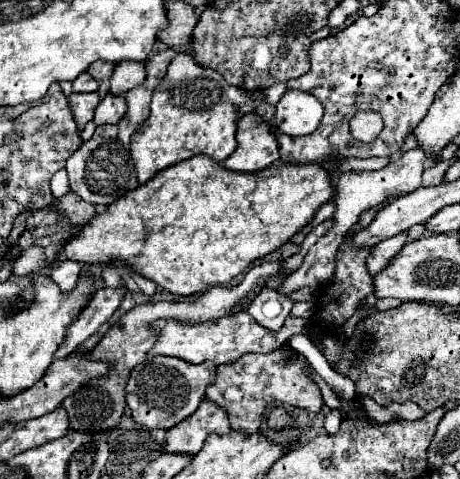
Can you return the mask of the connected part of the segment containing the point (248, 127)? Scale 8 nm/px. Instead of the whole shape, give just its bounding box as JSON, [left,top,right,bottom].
[222,113,278,173]

